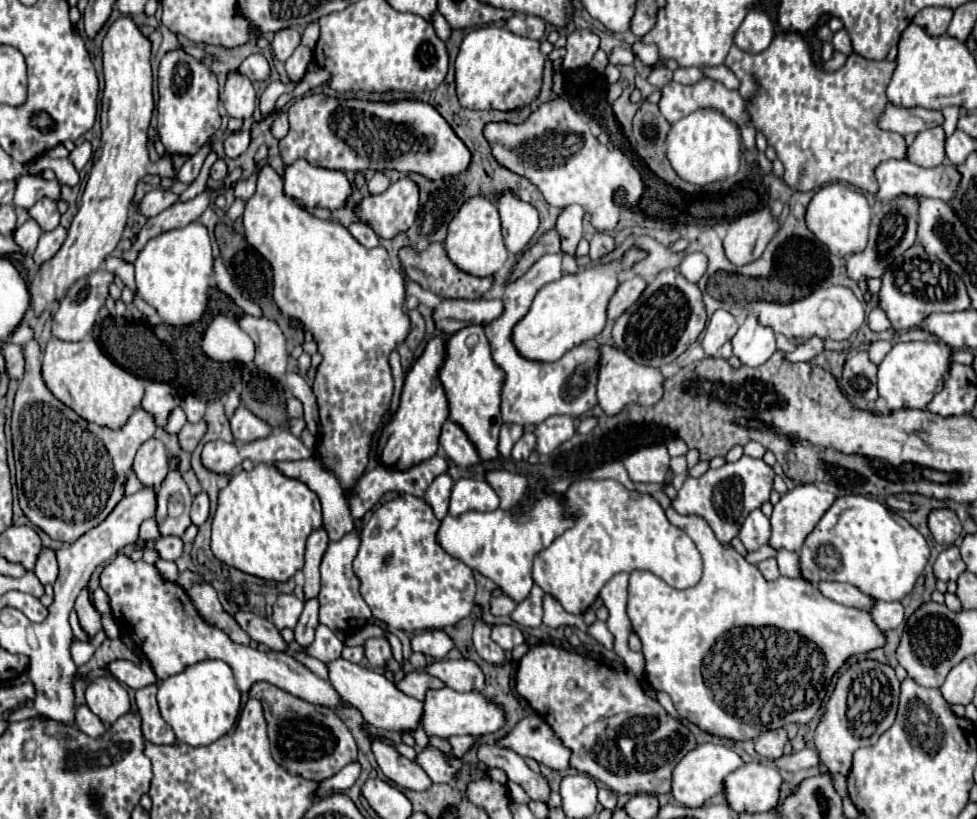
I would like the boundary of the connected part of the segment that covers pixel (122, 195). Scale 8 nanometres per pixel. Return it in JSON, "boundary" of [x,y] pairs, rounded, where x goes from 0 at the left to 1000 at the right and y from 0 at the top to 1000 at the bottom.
{"boundary":[[[133,21],[115,28],[106,45],[106,114],[104,114],[104,175],[96,184],[94,209],[84,236],[84,248],[70,280],[61,306],[45,319],[31,346],[33,377],[41,387],[55,368],[61,368],[70,350],[96,333],[106,316],[119,304],[129,277],[131,258],[137,243],[139,223],[151,211],[154,194],[149,184],[151,153],[158,133],[154,50],[143,40]]]}

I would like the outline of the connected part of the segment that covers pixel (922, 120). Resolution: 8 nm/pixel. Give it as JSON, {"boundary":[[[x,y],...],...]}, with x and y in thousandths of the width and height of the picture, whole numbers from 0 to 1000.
{"boundary":[[[907,128],[905,143],[901,143],[901,158],[915,160],[921,165],[928,166],[928,175],[932,168],[940,165],[946,158],[954,158],[958,153],[966,150],[964,136],[956,133],[946,133],[946,131],[936,131],[936,133],[925,133],[917,128]]]}

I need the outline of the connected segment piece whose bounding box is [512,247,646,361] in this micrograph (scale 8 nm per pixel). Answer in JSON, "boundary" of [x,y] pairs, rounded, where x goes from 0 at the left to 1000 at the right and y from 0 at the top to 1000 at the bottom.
{"boundary":[[[645,302],[631,319],[600,326],[592,333],[575,336],[571,343],[557,348],[547,363],[547,370],[538,387],[526,399],[524,414],[530,429],[545,441],[569,441],[581,426],[598,416],[606,416],[620,397],[620,377],[624,363],[633,350],[633,336],[645,328],[649,321],[657,319],[659,314],[661,306],[657,306],[655,302]]]}

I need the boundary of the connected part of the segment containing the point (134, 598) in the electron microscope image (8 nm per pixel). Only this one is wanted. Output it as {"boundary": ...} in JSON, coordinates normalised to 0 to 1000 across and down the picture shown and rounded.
{"boundary":[[[123,675],[115,683],[113,690],[104,695],[102,717],[113,729],[115,751],[119,763],[123,766],[123,773],[131,775],[139,785],[139,790],[149,800],[164,832],[184,822],[186,817],[203,807],[227,805],[240,819],[240,829],[246,844],[254,844],[260,834],[272,832],[321,861],[348,861],[348,851],[342,839],[321,824],[299,800],[282,795],[264,795],[254,788],[240,785],[227,768],[211,761],[197,739],[190,722],[182,712],[168,707],[160,690],[154,690],[145,683],[135,685],[131,678]]]}

